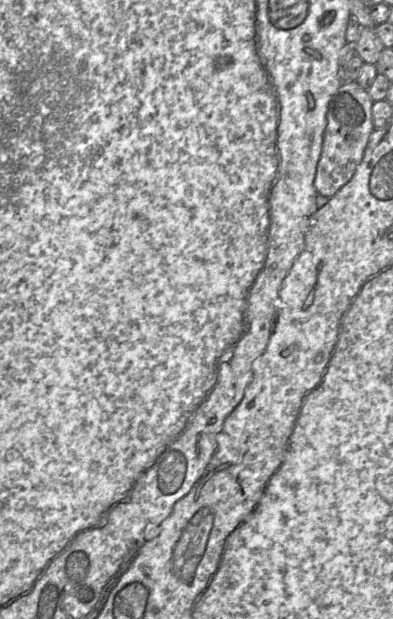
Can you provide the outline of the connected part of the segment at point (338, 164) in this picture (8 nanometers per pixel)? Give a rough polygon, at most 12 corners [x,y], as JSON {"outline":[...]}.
{"outline":[[342,82],[330,101],[315,189],[353,176],[374,130],[373,100]]}

